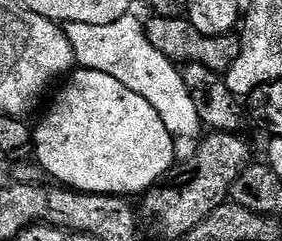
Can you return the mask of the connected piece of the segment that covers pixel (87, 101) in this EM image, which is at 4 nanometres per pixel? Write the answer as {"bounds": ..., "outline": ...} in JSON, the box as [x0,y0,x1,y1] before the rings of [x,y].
{"bounds":[33,69,178,197],"outline":[[[84,69],[74,70],[65,85],[33,132],[36,162],[50,180],[92,195],[141,197],[174,170],[173,158],[177,155],[178,144],[167,125],[163,125],[163,117],[159,117],[159,113],[139,97],[139,93],[131,93],[127,85],[115,81],[115,77],[107,77],[107,73]]]}

